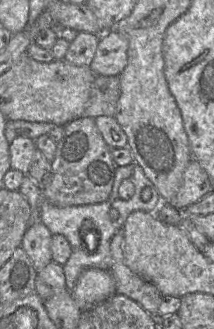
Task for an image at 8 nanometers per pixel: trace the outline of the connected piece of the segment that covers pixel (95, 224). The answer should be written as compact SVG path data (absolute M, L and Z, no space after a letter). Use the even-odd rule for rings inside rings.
M133 164L132 180L134 183L134 195L129 200L117 198L112 203L110 199L102 203L57 207L46 200L42 200L39 206L39 220L48 228L53 235L63 235L66 237L71 246L71 255L67 262L62 266L66 288L71 292L83 271L88 268L98 268L102 270L110 270L112 266L112 255L110 250L110 242L113 236L121 229L127 217L134 211L141 210L153 213L162 203L162 199L154 184L145 176L142 167L139 164ZM143 189L151 189L151 197L148 201L143 201L141 193ZM111 207L119 212L119 218L112 221L109 216Z

